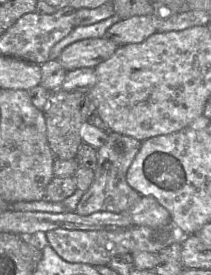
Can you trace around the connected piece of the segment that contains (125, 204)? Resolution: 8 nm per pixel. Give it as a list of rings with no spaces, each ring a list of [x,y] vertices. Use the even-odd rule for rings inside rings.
[[[110,131],[106,142],[97,149],[97,164],[94,168],[94,178],[90,187],[83,192],[75,213],[81,216],[95,212],[124,213],[133,207],[141,198],[126,181],[127,171],[141,147],[141,141]]]

